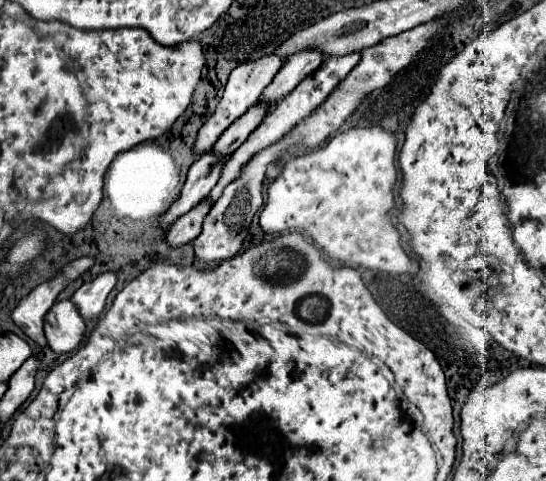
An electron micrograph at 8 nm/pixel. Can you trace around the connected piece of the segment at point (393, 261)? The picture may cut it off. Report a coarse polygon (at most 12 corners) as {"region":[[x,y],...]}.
{"region":[[395,135],[289,159],[259,215],[334,263],[415,273],[389,223]]}

